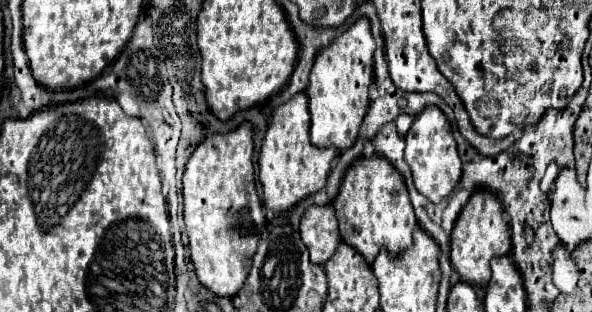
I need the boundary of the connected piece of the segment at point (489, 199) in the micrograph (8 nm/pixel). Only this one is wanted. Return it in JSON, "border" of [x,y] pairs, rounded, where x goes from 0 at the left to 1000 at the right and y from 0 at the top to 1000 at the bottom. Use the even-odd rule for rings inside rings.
{"border":[[[807,609],[794,628],[794,641],[780,667],[780,679],[767,718],[767,737],[760,750],[760,795],[764,795],[760,840],[764,840],[764,859],[777,878],[777,897],[807,910],[807,917],[821,917],[824,885],[828,885],[824,846],[828,846],[831,821],[858,821],[861,795],[865,795],[861,731],[858,731],[851,667],[831,615]]]}

